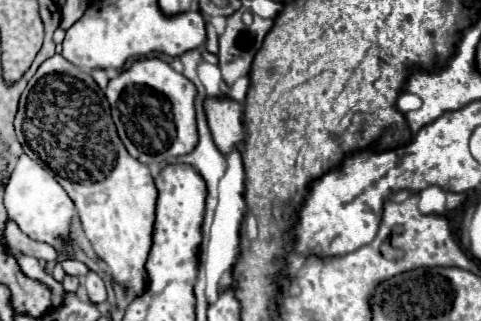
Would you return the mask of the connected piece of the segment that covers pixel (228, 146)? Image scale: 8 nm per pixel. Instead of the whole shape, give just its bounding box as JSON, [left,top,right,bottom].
[206,98,244,154]

